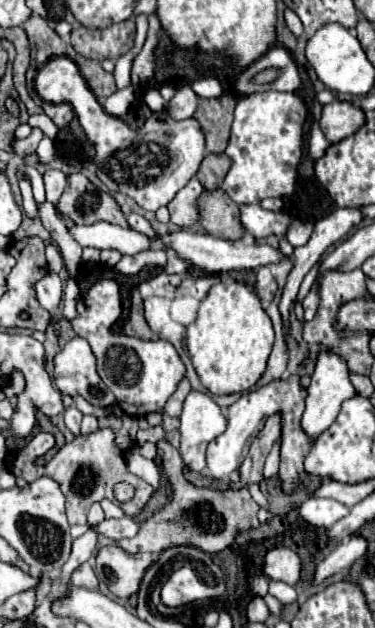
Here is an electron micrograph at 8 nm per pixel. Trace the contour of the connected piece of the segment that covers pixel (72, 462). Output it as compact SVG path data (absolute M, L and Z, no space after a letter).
M100 428L88 436L76 436L70 444L64 444L48 464L44 464L44 474L52 476L60 484L66 496L66 514L70 524L86 524L88 508L94 502L100 502L102 498L110 498L112 486L120 480L132 482L132 486L136 486L136 498L124 504L124 510L132 510L132 512L126 512L126 516L140 514L140 510L146 506L146 502L154 494L154 488L150 484L144 484L138 476L128 472L124 454L120 454L120 448L116 448L114 438L116 438L116 432L112 428Z

